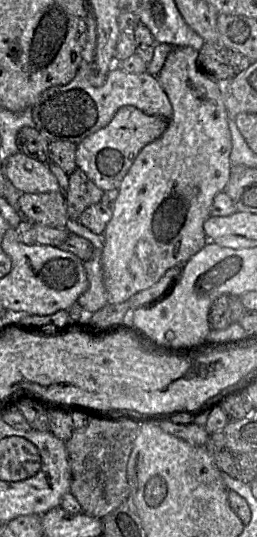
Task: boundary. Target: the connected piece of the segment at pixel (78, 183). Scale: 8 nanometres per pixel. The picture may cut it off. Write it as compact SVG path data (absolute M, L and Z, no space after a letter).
M77 167L69 175L69 185L65 192L68 218L78 220L87 207L101 201L103 193L104 191Z

